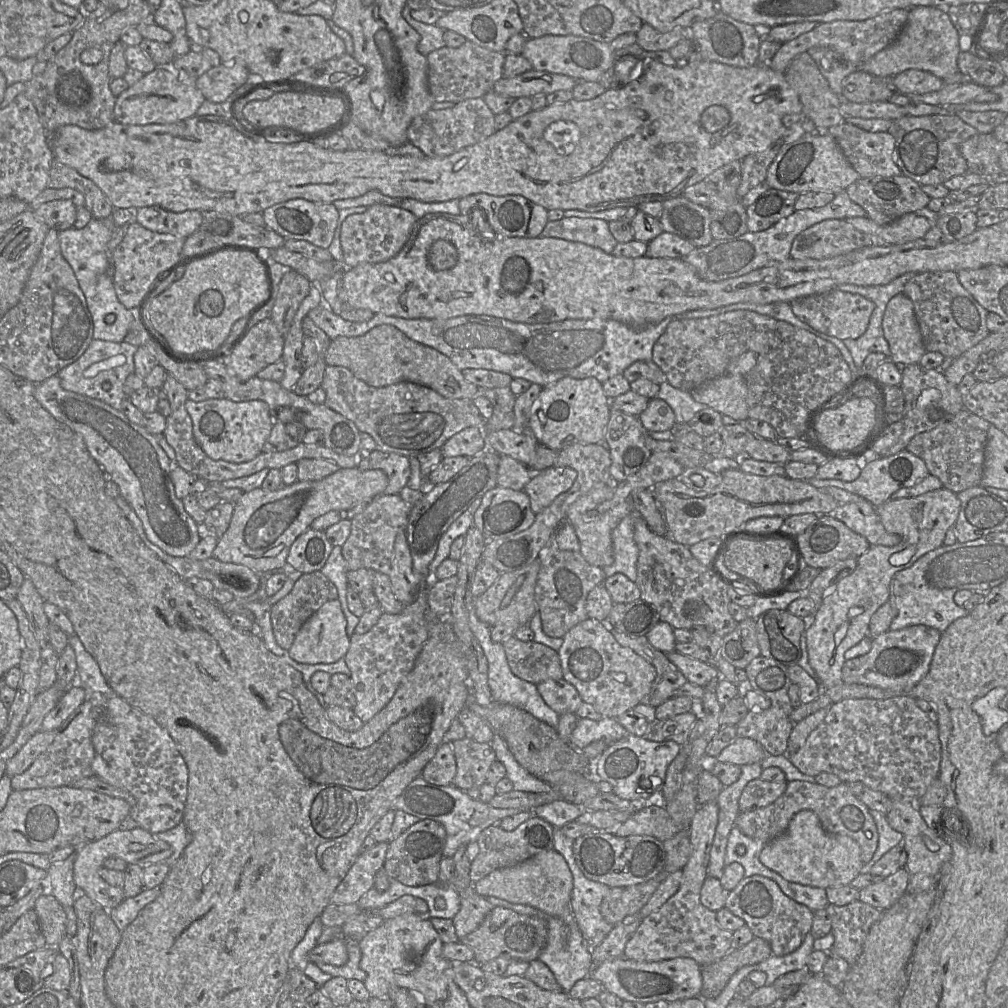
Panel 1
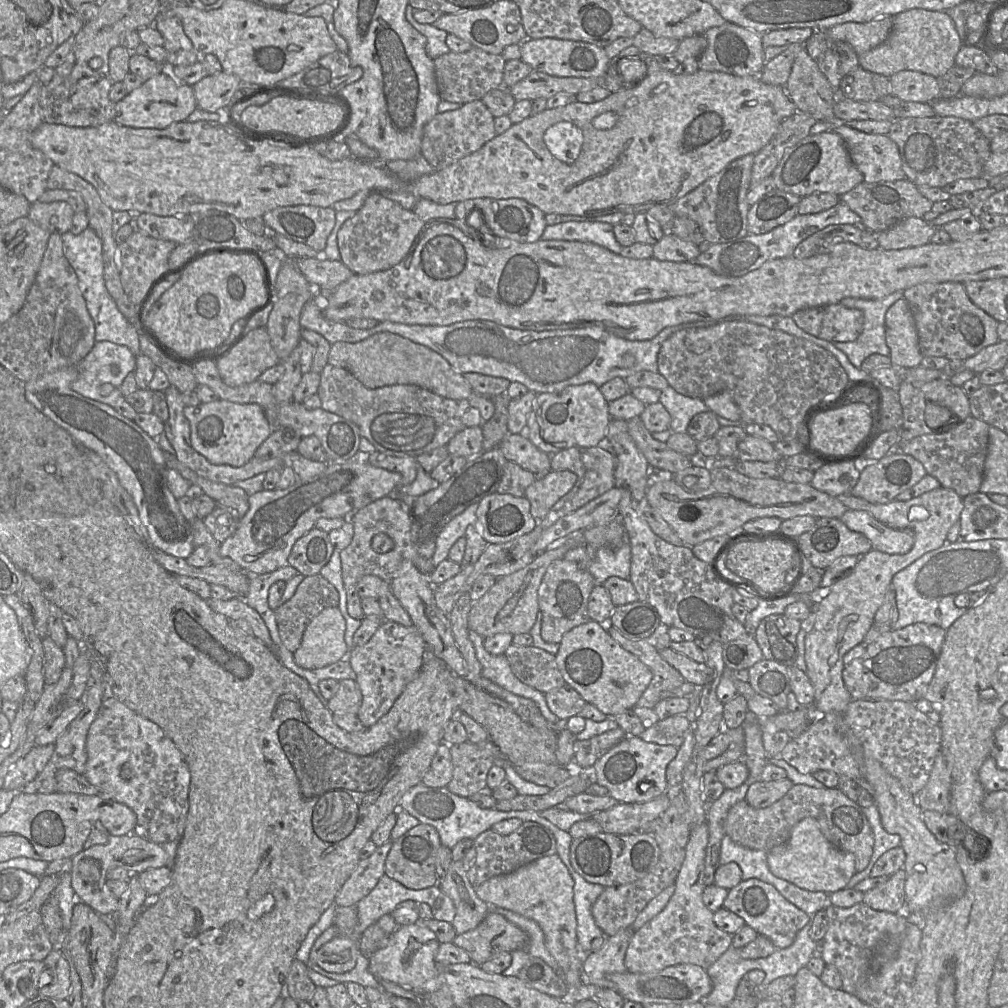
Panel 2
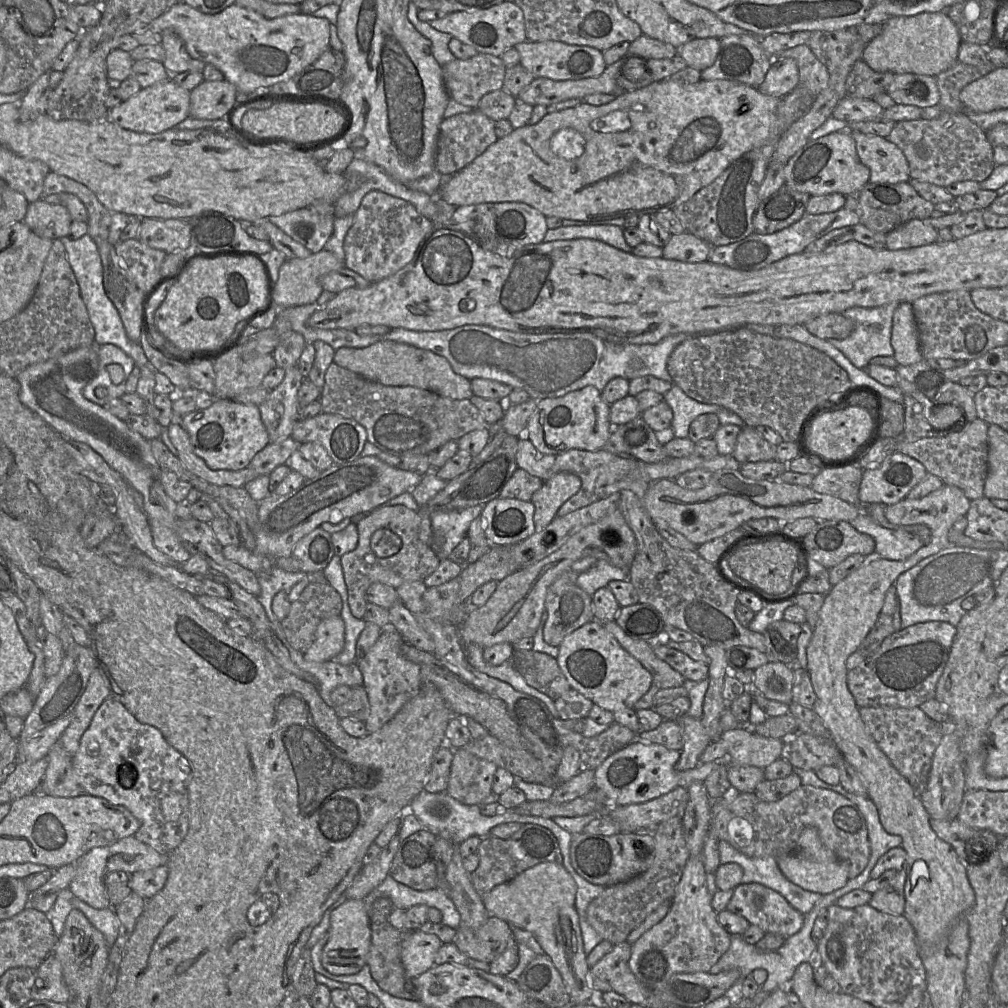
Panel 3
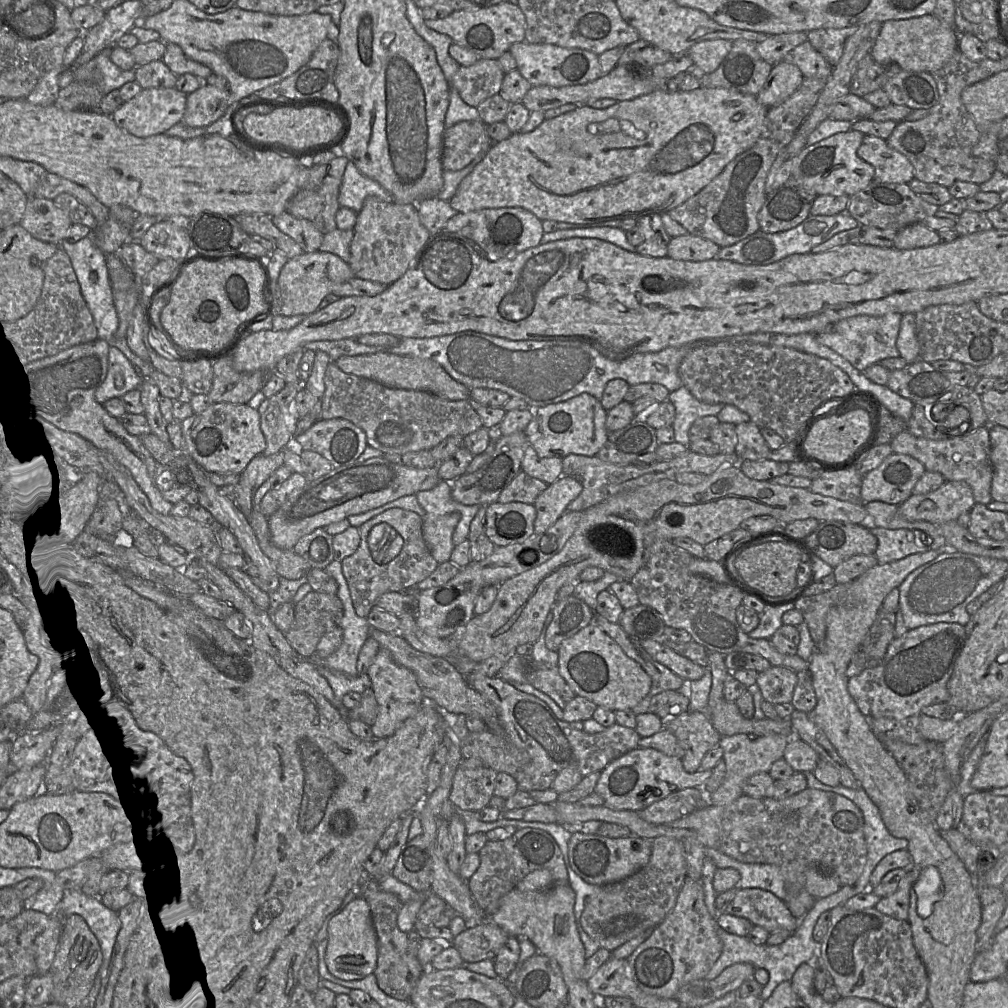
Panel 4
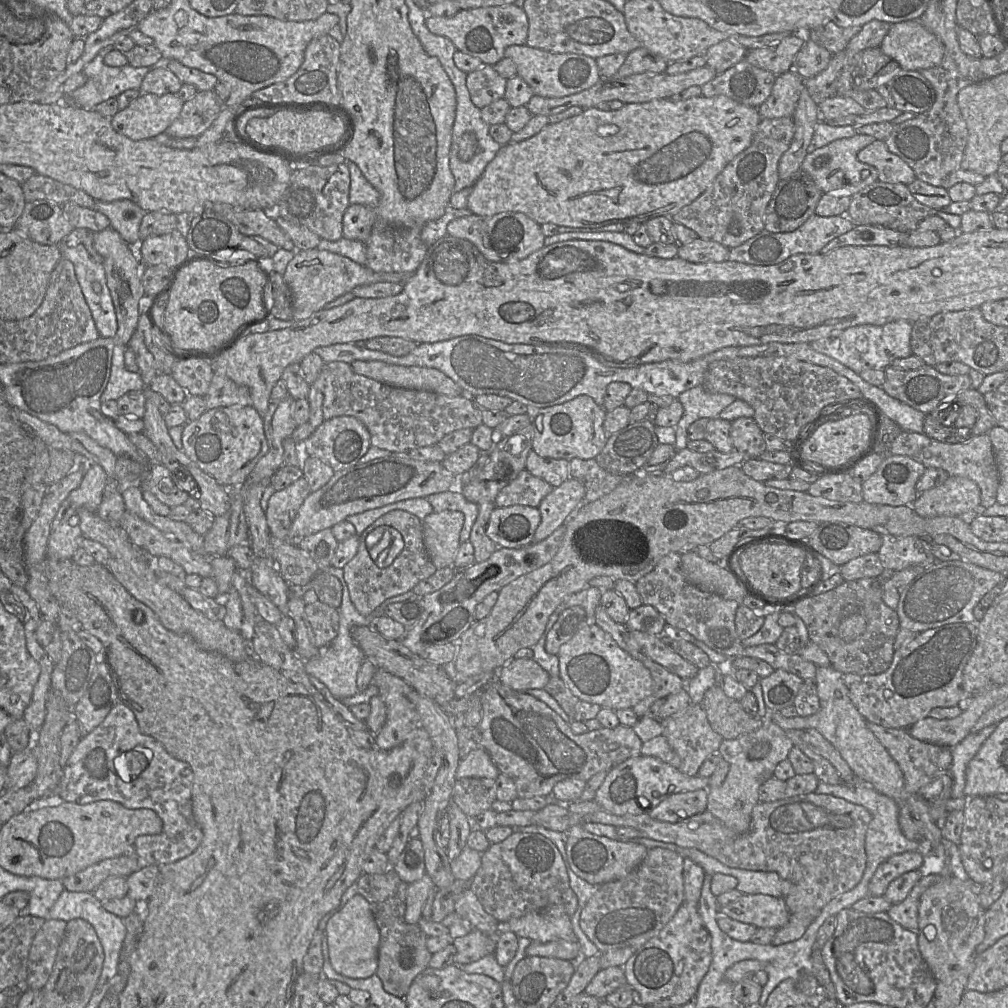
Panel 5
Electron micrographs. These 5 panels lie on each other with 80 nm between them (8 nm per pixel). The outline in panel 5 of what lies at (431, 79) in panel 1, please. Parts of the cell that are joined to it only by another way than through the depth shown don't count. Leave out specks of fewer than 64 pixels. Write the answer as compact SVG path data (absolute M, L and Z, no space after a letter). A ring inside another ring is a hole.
M483 64L466 75L466 86L472 103L481 109L504 97L507 79L500 76L493 65Z

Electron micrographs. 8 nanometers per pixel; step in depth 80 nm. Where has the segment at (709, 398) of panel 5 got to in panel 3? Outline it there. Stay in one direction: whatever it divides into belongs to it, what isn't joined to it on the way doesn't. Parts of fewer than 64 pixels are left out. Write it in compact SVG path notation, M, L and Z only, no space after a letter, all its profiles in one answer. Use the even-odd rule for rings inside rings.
M674 383L663 395L663 400L672 409L673 419L671 427L674 431L674 436L677 438L688 437L690 424L699 415L717 413L721 408L715 404L702 403L690 398Z

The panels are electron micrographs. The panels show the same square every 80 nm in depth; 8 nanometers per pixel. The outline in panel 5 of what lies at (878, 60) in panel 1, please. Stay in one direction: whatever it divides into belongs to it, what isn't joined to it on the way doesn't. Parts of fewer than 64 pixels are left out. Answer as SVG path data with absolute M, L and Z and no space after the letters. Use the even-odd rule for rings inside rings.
M919 19L891 24L879 48L885 55L897 61L901 69L915 71L939 66L945 50L942 41L925 28Z

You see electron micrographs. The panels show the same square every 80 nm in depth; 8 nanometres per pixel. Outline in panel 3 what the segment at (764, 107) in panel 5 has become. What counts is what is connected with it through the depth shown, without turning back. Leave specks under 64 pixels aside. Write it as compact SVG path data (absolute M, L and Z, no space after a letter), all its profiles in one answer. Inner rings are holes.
M793 58L772 60L772 64L765 75L758 90L775 98L782 98L790 93L799 83L799 72Z

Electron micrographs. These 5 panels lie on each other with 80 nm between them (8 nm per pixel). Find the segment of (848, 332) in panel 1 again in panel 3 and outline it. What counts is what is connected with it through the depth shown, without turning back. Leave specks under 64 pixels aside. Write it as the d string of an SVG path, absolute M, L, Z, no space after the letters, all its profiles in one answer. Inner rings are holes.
M827 313L803 324L816 337L824 340L845 339L855 328L855 323L842 313Z

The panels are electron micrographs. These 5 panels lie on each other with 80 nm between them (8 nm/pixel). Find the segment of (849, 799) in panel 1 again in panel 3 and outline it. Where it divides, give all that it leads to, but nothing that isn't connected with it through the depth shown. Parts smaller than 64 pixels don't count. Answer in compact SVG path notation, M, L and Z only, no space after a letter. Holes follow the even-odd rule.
M802 784L775 802L762 801L754 792L739 793L731 786L722 798L712 801L710 825L713 836L727 841L744 855L775 859L794 854L802 830L814 826L824 846L837 858L849 862L849 879L862 873L870 857L866 820L858 806L836 791L811 785Z

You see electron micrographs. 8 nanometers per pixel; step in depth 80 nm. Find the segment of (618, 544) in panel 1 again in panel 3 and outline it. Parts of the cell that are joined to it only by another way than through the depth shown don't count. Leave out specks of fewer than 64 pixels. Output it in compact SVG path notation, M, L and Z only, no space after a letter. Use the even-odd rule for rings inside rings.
M597 560L587 571L575 578L575 584L590 596L602 588L607 587L612 580L628 580L629 570L615 567L604 560Z

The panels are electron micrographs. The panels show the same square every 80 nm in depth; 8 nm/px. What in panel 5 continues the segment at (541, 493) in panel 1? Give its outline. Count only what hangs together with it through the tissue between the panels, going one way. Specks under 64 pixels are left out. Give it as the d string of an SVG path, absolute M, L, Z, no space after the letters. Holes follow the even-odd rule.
M571 477L553 488L538 506L541 522L534 533L531 544L546 539L557 528L564 525L583 503L584 496L584 485Z

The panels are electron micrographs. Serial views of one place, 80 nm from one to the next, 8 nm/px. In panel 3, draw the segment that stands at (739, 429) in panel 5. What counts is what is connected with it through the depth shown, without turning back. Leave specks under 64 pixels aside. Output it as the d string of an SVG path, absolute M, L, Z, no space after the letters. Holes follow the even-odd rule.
M744 425L738 434L732 458L739 464L770 461L775 458L775 446L765 440L755 428Z

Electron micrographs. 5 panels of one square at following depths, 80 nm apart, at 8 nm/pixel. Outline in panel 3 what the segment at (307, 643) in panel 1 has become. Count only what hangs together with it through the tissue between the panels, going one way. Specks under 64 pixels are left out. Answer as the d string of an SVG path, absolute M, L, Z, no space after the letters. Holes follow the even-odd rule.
M341 615L323 620L315 634L315 639L304 653L304 659L324 662L334 659L344 647L345 623Z

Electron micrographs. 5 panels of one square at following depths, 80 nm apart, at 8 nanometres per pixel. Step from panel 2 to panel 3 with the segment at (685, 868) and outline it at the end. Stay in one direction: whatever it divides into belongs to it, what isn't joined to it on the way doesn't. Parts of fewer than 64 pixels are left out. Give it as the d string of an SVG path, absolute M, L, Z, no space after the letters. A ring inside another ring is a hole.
M690 856L667 915L631 947L629 968L640 983L651 988L677 973L708 972L729 949L731 935L718 923L711 897L702 856Z

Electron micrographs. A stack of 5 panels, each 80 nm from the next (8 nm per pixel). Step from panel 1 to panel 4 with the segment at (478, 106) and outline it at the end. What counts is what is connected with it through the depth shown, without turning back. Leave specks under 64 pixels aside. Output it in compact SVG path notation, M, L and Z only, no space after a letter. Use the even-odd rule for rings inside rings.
M481 120L460 121L445 128L443 135L442 168L458 171L469 165L481 152L486 152L493 141L488 135L487 125Z

